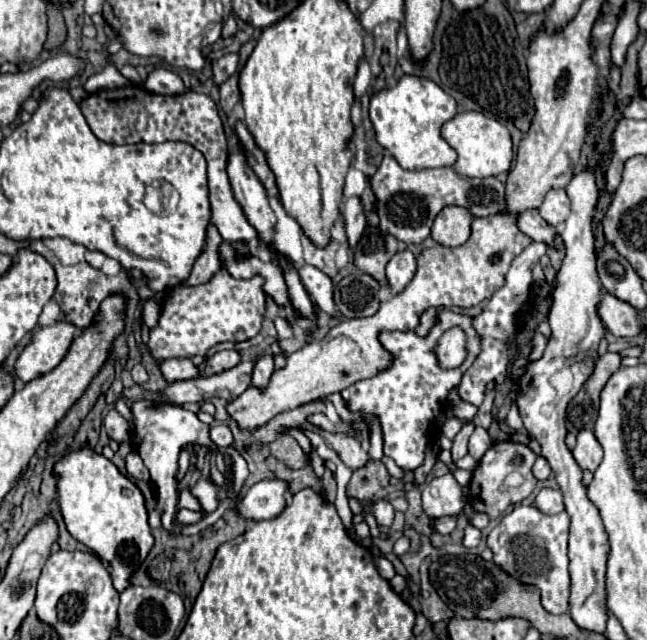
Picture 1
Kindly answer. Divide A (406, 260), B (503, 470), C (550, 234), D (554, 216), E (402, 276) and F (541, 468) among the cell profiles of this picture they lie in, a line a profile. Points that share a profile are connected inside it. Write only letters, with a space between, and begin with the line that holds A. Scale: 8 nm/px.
A E
B
C
D
F

